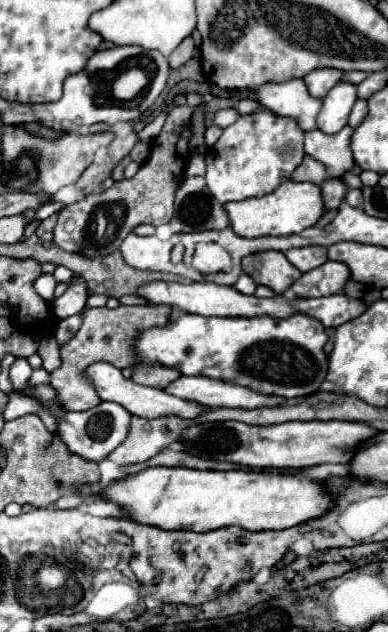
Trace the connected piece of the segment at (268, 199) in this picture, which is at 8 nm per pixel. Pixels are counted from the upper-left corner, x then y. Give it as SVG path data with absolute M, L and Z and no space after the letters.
M284 181L276 191L270 195L264 195L260 199L244 199L236 203L224 205L230 217L230 227L240 237L264 237L264 235L294 235L300 233L312 225L318 223L318 219L324 215L324 199L320 185L316 183L296 183L296 181Z

